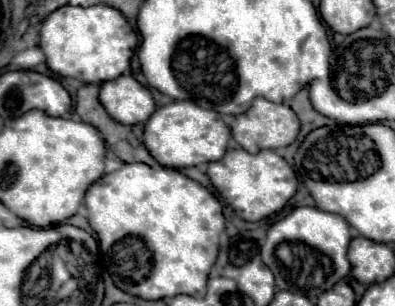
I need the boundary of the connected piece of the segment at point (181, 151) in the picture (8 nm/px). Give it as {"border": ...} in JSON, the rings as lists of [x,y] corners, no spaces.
{"border":[[[172,102],[158,108],[144,128],[144,146],[148,152],[168,168],[186,168],[202,162],[222,158],[230,140],[228,126],[220,120],[216,110],[204,110],[194,102]]]}

